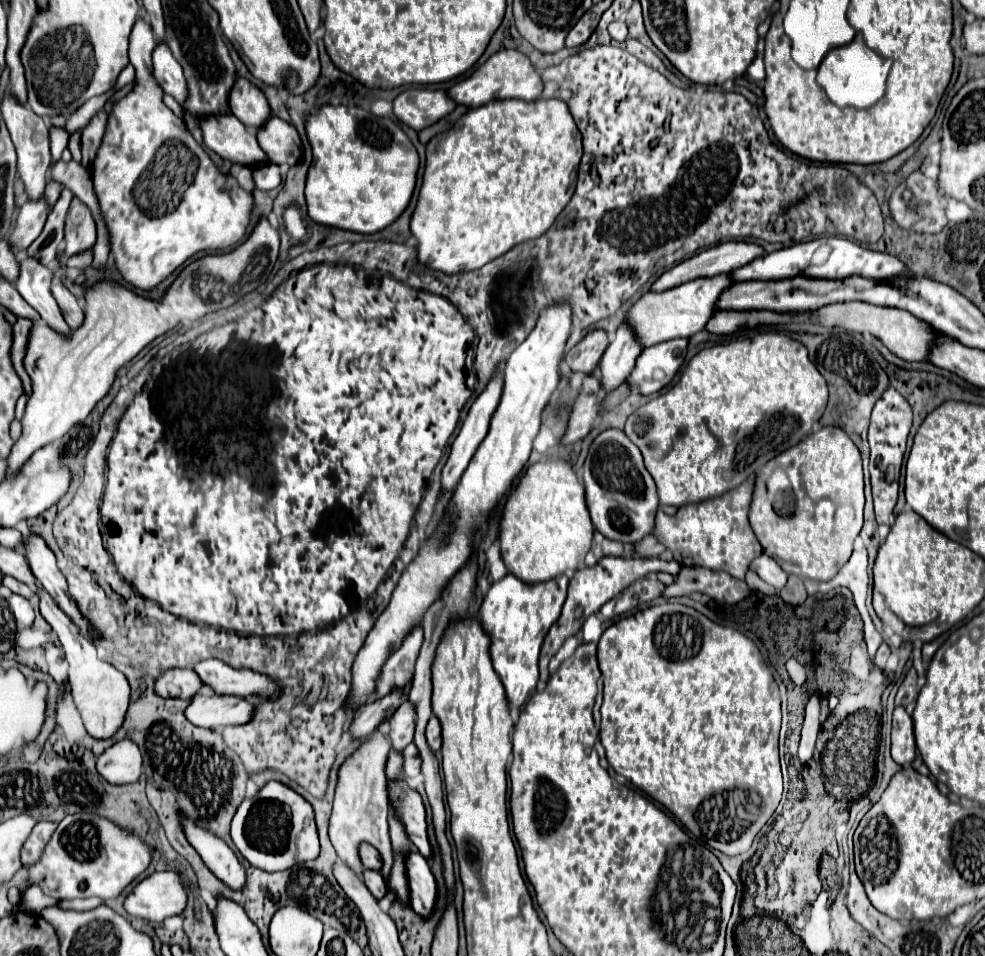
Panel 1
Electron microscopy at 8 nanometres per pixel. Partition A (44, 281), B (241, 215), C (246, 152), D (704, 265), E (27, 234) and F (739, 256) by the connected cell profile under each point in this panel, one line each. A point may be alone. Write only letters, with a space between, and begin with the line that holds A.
A
B
C
D F
E

